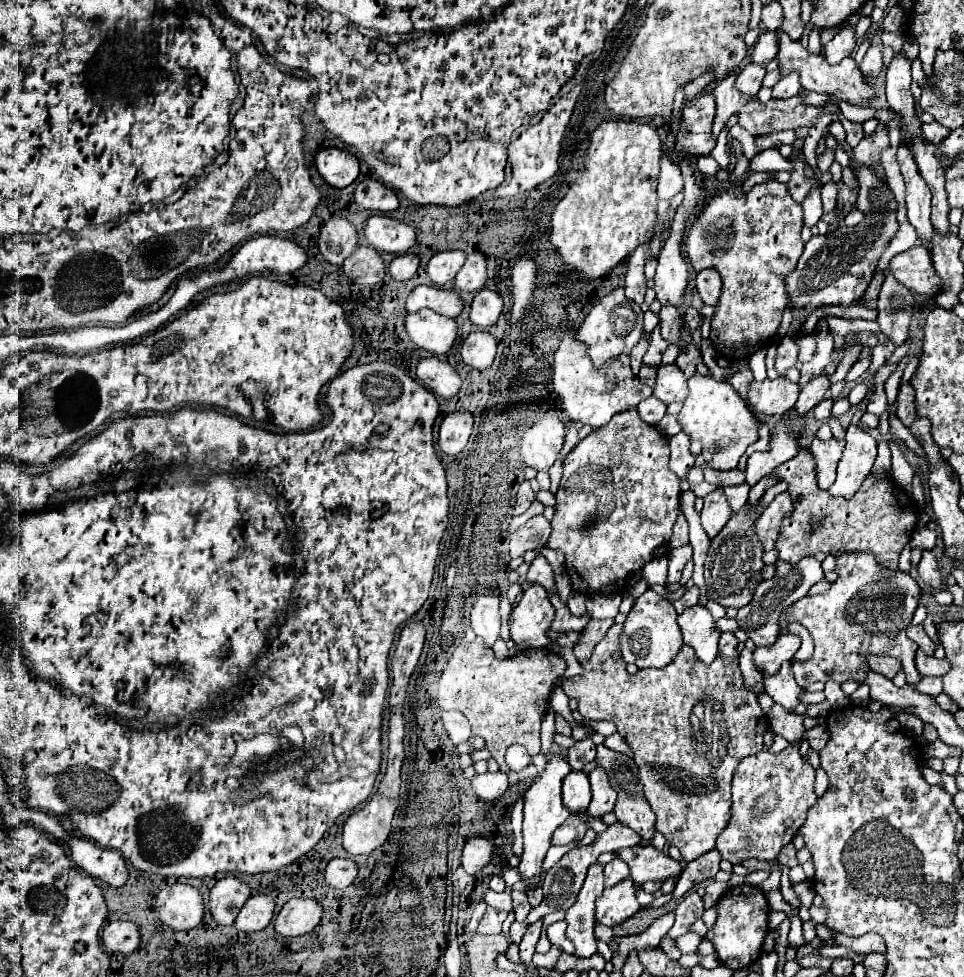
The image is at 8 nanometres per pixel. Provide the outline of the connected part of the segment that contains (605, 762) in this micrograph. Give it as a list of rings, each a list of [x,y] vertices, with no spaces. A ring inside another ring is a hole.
[[[598,744],[596,748],[596,764],[606,770],[608,780],[612,782],[612,788],[618,794],[616,800],[616,816],[620,822],[636,830],[644,840],[650,840],[654,834],[654,822],[656,816],[650,810],[650,804],[644,798],[642,786],[638,794],[638,778],[634,774],[634,760],[630,760],[622,752],[614,752],[606,748],[604,744]],[[606,756],[606,758],[600,758]]]

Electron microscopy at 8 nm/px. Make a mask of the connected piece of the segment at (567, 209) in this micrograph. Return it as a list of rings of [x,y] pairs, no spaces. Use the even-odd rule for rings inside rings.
[[[608,120],[608,122],[602,122],[590,136],[590,146],[586,148],[586,156],[584,156],[584,168],[578,172],[576,180],[570,184],[570,190],[568,194],[556,204],[554,212],[552,212],[552,220],[550,220],[550,244],[554,246],[554,250],[562,256],[564,264],[570,266],[572,270],[580,272],[582,276],[588,276],[588,278],[598,278],[598,276],[604,276],[608,270],[612,270],[616,264],[620,264],[624,258],[628,258],[628,254],[632,250],[636,250],[636,246],[648,242],[654,234],[654,226],[656,226],[656,202],[658,202],[658,196],[656,196],[656,186],[658,186],[658,160],[662,156],[662,142],[656,134],[656,130],[648,124],[642,124],[642,122],[634,122],[634,120]]]

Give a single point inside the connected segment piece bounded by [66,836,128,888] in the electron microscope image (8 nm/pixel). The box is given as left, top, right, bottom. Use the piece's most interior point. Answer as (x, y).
(108, 866)

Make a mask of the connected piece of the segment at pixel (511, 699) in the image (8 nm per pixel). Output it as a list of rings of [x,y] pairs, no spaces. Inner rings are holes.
[[[462,642],[448,666],[444,668],[438,682],[438,704],[442,710],[460,710],[472,724],[472,734],[486,740],[486,750],[500,764],[500,770],[508,774],[510,786],[520,782],[530,782],[536,778],[534,764],[528,764],[522,772],[508,770],[504,762],[506,748],[510,744],[522,744],[530,756],[540,752],[540,722],[548,708],[548,694],[558,676],[564,676],[566,660],[556,656],[548,648],[518,652],[510,658],[496,658],[492,648],[486,648],[484,642]],[[468,706],[468,714],[462,710]]]

